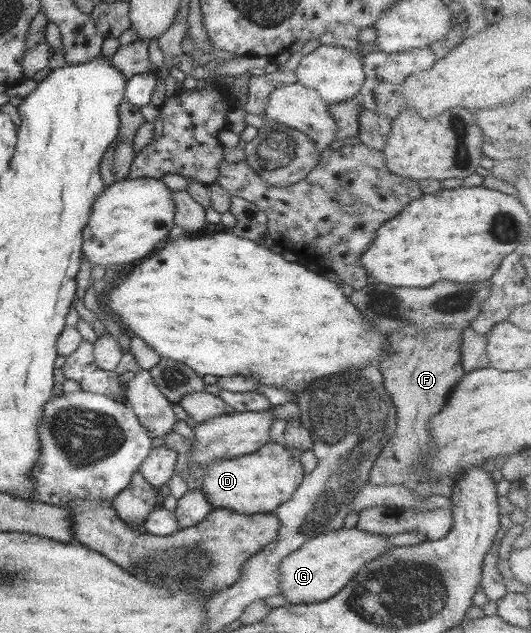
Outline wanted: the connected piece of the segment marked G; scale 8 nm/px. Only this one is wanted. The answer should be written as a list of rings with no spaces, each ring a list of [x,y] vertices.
[[[356,526],[351,529],[343,527],[309,538],[298,550],[280,561],[279,594],[290,605],[317,603],[332,598],[362,566],[393,546],[384,537],[386,535],[360,530]]]

